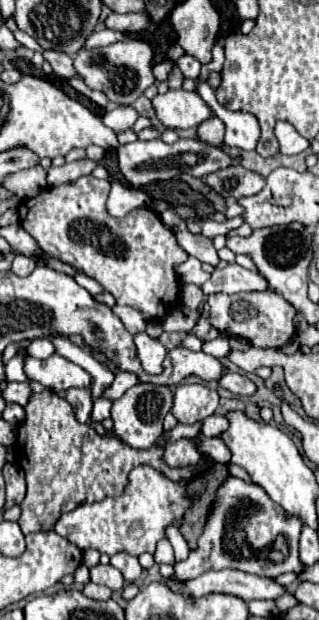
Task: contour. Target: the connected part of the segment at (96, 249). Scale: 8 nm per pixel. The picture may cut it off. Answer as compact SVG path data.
M81 176L71 184L61 184L55 188L47 188L35 198L21 202L21 226L37 240L37 244L53 258L73 266L79 272L85 272L89 278L97 280L107 292L113 294L117 304L137 308L145 320L163 320L173 306L177 306L179 280L175 268L187 260L187 252L177 244L175 236L163 226L161 218L149 210L147 206L131 210L123 218L113 218L105 204L109 196L111 184L107 180L99 180L95 176Z

